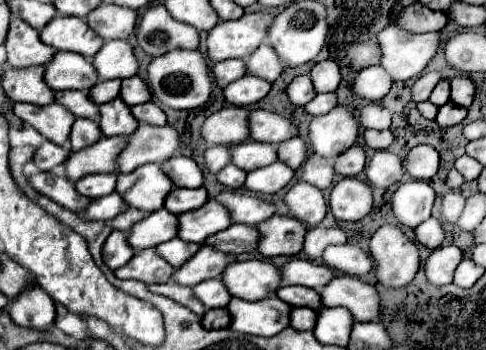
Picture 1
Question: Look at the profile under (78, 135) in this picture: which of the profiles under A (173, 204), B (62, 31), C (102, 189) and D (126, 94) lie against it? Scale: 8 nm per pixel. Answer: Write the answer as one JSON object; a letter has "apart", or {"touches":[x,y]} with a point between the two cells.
{"A":"apart","B":"apart","C":"apart","D":"apart"}

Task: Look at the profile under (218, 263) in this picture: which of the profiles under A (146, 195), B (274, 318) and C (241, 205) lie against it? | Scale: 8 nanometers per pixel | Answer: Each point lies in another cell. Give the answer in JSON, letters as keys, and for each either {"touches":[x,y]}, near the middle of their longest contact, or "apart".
{"A":"apart","B":"apart","C":"apart"}

